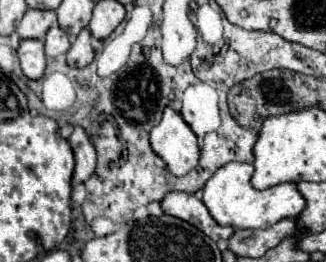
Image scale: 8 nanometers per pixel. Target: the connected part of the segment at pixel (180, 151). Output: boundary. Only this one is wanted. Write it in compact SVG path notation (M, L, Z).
M166 107L162 121L150 131L150 145L176 177L190 173L198 165L200 149L196 135L180 113Z

